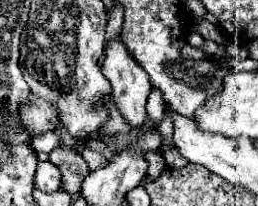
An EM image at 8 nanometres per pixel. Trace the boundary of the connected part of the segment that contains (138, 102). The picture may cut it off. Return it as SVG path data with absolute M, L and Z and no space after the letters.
M118 35L116 39L110 39L106 43L104 53L106 53L106 59L104 59L104 65L102 65L102 73L106 75L106 79L112 85L112 99L116 103L116 109L124 115L126 123L130 123L132 127L142 125L146 121L146 109L144 109L146 107L146 97L148 97L150 89L152 89L146 71L138 65L138 61L132 57L128 47L124 45L122 35Z

